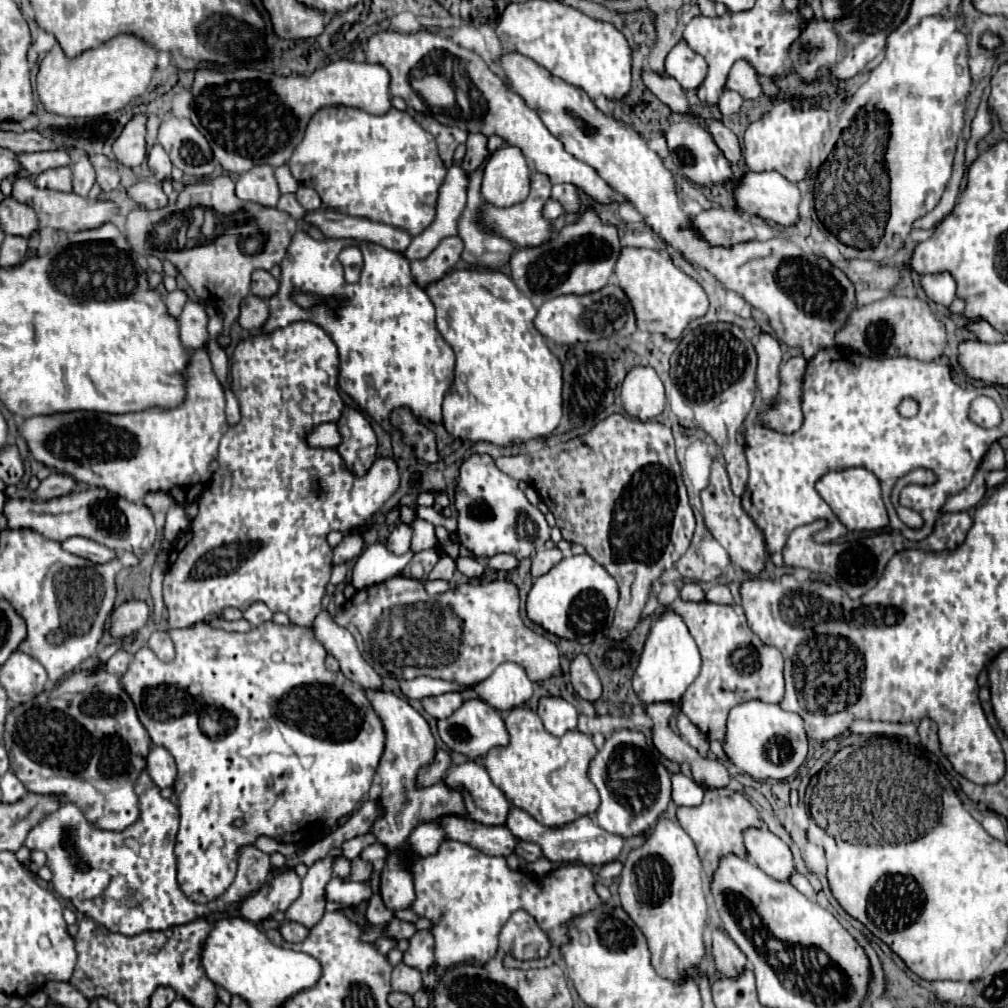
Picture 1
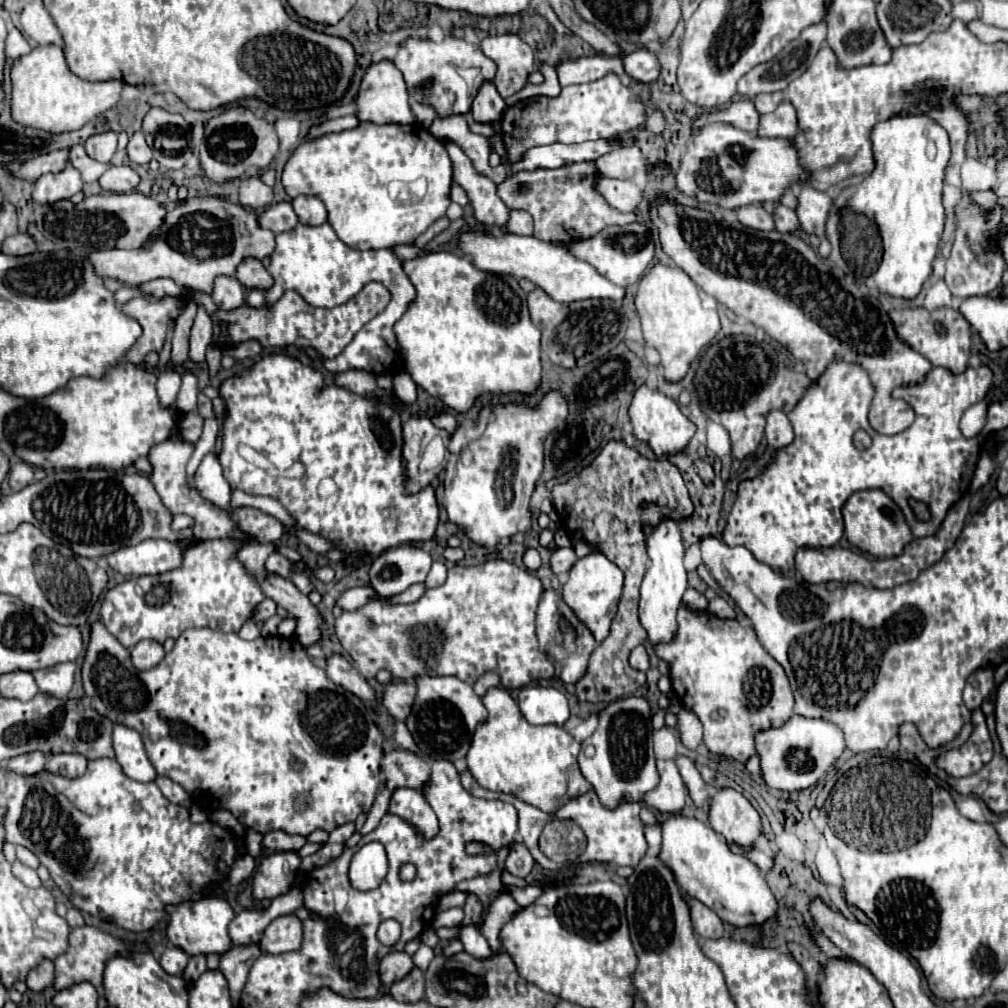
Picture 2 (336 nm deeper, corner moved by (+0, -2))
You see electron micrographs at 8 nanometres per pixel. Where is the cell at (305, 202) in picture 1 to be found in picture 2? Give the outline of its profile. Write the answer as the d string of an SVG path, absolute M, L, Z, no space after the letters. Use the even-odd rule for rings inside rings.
M300 195L292 201L292 207L304 225L322 225L326 223L326 207L318 197Z

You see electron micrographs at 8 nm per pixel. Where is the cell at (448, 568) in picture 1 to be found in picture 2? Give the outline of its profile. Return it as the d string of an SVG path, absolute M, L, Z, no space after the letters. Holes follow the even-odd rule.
M434 561L430 573L428 573L426 581L424 581L424 585L426 585L428 589L432 589L432 587L442 585L444 581L446 581L446 565L444 565L442 561Z

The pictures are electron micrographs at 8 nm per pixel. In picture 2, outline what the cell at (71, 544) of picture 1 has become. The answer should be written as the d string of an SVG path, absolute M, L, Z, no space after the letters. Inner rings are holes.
M146 539L134 547L122 547L106 557L110 567L122 575L158 575L182 565L182 551L166 539Z

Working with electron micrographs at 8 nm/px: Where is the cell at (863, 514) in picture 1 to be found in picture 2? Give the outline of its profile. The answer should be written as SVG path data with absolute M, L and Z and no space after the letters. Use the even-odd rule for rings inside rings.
M868 489L868 491L854 493L846 501L842 515L844 515L844 535L849 543L856 545L864 553L870 553L880 559L900 555L914 537L912 529L908 527L904 519L902 509L880 489Z

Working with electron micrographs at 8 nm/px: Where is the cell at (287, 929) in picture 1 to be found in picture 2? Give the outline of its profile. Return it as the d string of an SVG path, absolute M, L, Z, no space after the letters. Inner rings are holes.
M240 945L240 947L230 947L226 953L222 953L218 969L224 973L230 985L230 997L232 1005L238 1007L240 1003L240 993L242 987L248 979L248 971L252 963L260 957L260 947L258 945Z

